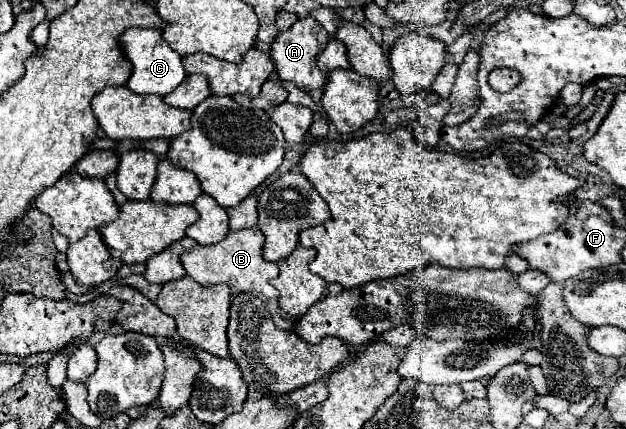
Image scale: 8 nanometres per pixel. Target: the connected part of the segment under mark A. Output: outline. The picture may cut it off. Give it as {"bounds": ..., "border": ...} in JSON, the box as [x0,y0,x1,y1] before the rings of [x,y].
{"bounds":[270,17,330,91],"border":[[[312,17],[298,19],[288,31],[278,33],[278,37],[270,45],[270,49],[272,49],[272,59],[274,59],[276,73],[280,75],[280,79],[292,81],[300,89],[304,89],[304,91],[312,91],[312,89],[324,87],[326,75],[318,69],[316,57],[318,57],[320,51],[324,51],[328,41],[330,41],[330,33],[324,31],[324,27],[316,19],[312,19]]]}

